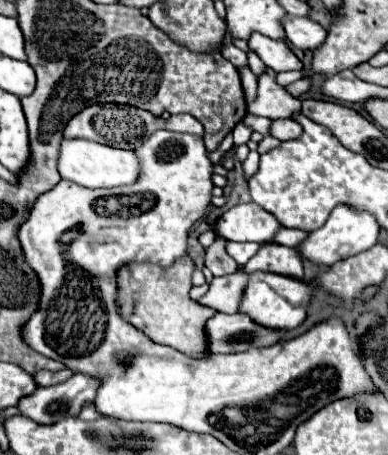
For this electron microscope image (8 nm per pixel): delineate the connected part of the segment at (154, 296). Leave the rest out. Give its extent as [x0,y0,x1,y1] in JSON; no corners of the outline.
[117,257,215,359]

